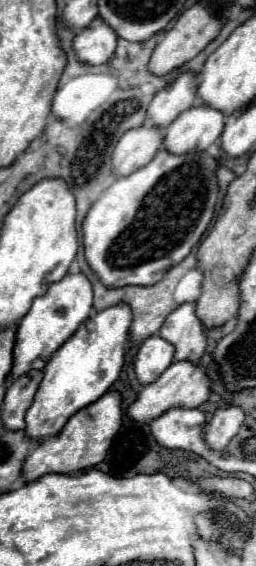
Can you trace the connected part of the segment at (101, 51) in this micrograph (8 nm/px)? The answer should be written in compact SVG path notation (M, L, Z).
M96 17L86 29L82 29L74 37L72 45L78 61L88 65L102 65L110 61L116 49L116 41L116 33L108 25L102 25L102 21L98 21Z

